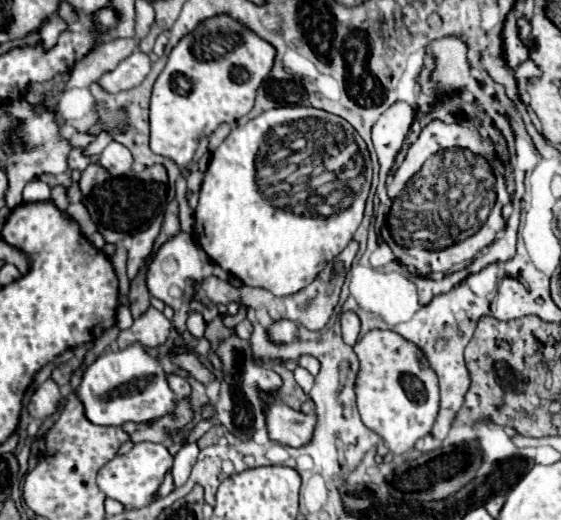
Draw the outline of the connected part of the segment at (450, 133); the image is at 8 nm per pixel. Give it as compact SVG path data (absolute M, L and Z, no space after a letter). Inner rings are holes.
M434 119L422 129L418 141L408 149L404 163L398 167L394 175L394 183L388 187L390 193L394 191L399 195L400 191L406 187L406 183L414 177L414 173L420 171L420 167L430 155L442 149L452 149L452 147L464 147L476 155L486 155L484 137L480 131L464 133L458 123L444 123L440 119Z

